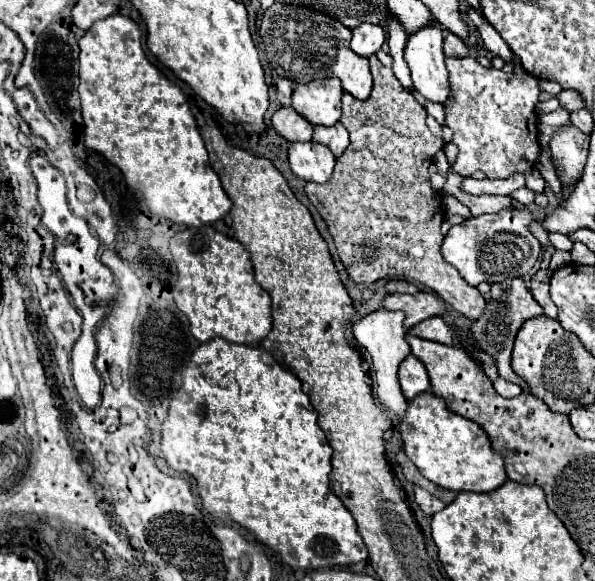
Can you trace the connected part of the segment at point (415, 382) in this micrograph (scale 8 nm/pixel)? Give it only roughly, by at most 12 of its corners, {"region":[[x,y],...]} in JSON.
{"region":[[414,355],[402,361],[402,393],[412,401],[430,389],[426,367]]}

